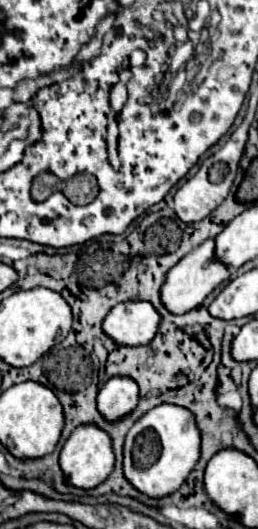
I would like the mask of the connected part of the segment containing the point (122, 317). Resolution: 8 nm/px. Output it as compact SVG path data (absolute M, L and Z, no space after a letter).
M121 302L103 320L103 332L119 346L145 346L153 340L159 314L149 302Z

